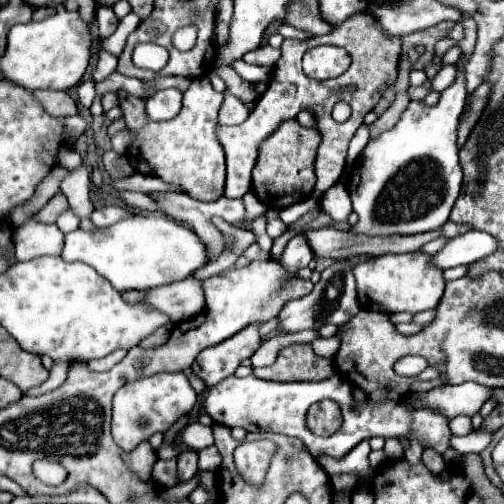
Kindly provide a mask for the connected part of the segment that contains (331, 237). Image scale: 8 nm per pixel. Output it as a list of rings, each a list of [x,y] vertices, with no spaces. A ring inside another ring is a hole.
[[[321,228],[307,232],[307,240],[315,256],[353,258],[353,256],[381,256],[393,252],[413,252],[423,244],[441,236],[441,230],[431,230],[415,236],[361,236],[337,228]]]

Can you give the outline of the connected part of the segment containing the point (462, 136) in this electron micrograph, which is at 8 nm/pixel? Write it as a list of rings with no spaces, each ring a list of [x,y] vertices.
[[[483,82],[483,84],[469,96],[469,100],[467,100],[467,104],[465,104],[465,112],[463,112],[463,116],[461,116],[461,124],[459,124],[459,140],[457,140],[459,146],[465,144],[467,136],[469,136],[471,130],[473,130],[473,126],[475,126],[477,120],[481,118],[485,106],[487,106],[487,102],[489,102],[491,88],[493,88],[491,82]]]

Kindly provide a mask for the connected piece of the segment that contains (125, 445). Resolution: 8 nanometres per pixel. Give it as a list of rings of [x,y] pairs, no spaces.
[[[183,372],[155,374],[125,384],[113,398],[113,438],[123,452],[131,452],[139,446],[139,442],[147,440],[155,432],[167,432],[183,414],[191,412],[195,402],[197,394]]]

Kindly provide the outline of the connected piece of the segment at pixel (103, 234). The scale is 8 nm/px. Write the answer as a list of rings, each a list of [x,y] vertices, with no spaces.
[[[143,212],[133,218],[125,218],[109,228],[99,228],[95,234],[77,228],[65,236],[61,256],[69,262],[79,260],[93,266],[119,292],[151,290],[169,282],[185,280],[209,262],[207,246],[191,228],[157,212]]]

